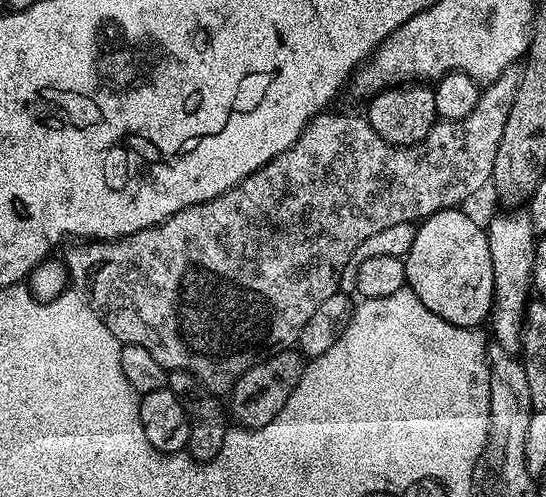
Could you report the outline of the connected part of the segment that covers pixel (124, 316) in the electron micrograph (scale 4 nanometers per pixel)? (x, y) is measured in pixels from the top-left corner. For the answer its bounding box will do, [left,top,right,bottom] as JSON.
[63,67,520,391]

